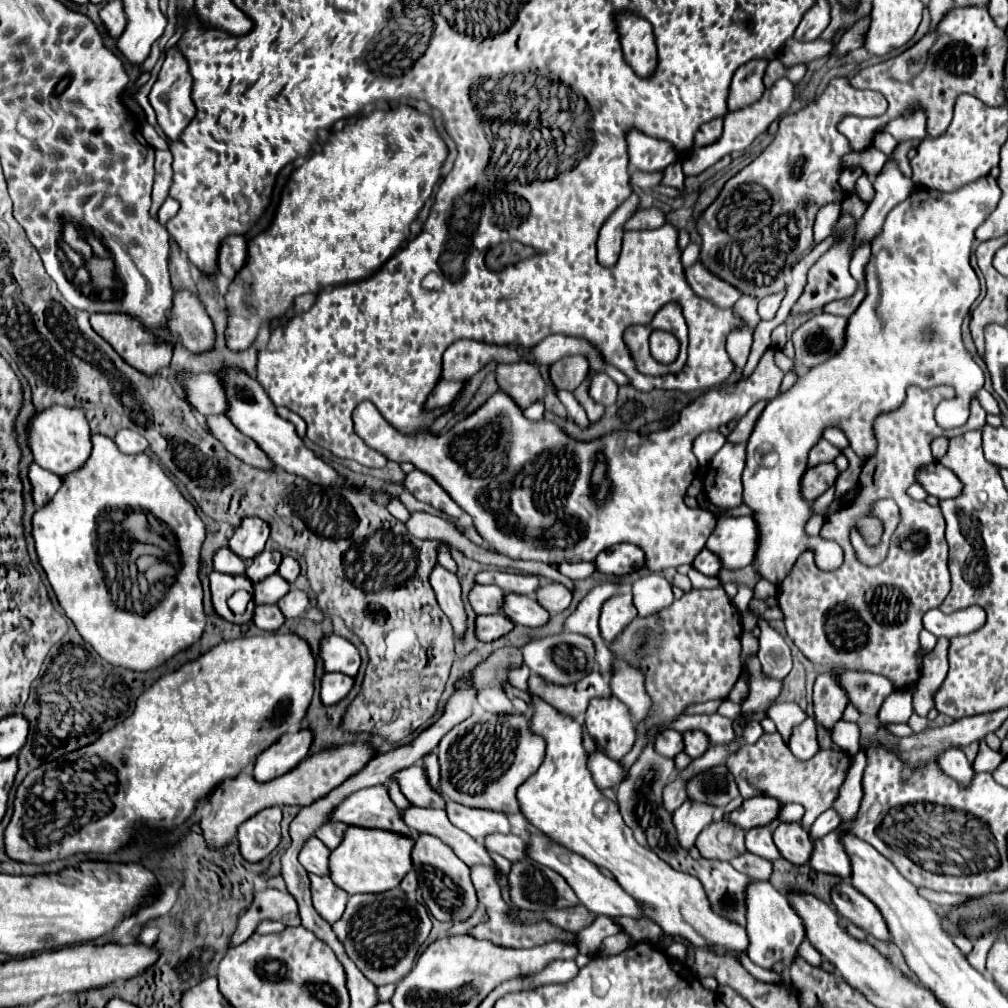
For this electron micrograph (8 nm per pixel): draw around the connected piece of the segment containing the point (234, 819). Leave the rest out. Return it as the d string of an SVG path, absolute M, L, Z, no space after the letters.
M356 742L356 744L328 748L320 754L314 754L312 758L302 760L296 766L296 770L292 770L272 782L266 782L266 784L260 784L252 776L244 776L244 774L222 782L212 796L212 808L214 808L212 814L208 818L202 818L202 830L204 830L204 838L206 838L208 846L210 848L228 846L232 842L232 838L236 838L238 826L242 822L246 822L248 818L252 818L252 814L256 816L264 808L290 806L290 804L300 804L300 806L312 804L314 800L326 796L332 788L340 786L346 778L350 778L352 774L362 770L370 758L372 758L372 748Z

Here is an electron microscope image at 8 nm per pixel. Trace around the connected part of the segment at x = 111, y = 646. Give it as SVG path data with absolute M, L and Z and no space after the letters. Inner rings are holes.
M94 434L92 446L92 456L84 468L68 474L68 478L64 476L64 484L52 502L40 508L32 518L40 566L48 574L66 616L106 662L130 670L150 670L198 642L202 636L206 616L198 568L200 546L206 536L204 522L150 456L144 452L124 454L114 440L104 434ZM116 508L148 510L148 514L164 522L176 538L176 548L170 548L170 554L158 554L156 566L146 570L148 592L140 592L140 588L132 584L122 552L100 552L100 514ZM114 598L136 598L136 614L130 606L120 608Z

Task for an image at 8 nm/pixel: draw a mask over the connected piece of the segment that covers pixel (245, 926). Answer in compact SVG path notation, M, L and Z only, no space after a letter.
M276 888L255 892L250 908L240 918L236 934L232 936L232 946L238 946L252 936L263 920L278 920L286 926L300 926L296 900L288 896L286 890Z

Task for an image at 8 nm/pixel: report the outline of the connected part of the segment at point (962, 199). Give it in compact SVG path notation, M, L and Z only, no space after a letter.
M984 176L950 194L918 186L908 200L894 206L886 216L880 234L872 240L872 256L866 266L866 298L856 308L856 314L848 318L844 346L828 362L822 362L800 376L792 388L780 392L758 418L754 432L746 442L748 458L742 474L744 504L752 510L758 526L754 566L758 574L774 586L780 586L804 550L814 554L816 566L820 568L838 568L842 564L842 548L836 542L806 534L806 522L812 518L814 510L812 504L800 496L800 478L808 466L808 452L822 438L822 432L828 426L842 430L852 444L852 450L866 460L876 448L876 440L872 436L874 418L880 412L898 408L906 398L908 386L930 388L948 384L954 386L956 392L968 400L968 404L984 386L980 366L962 344L960 326L980 294L978 278L970 266L974 232L976 226L980 226L980 222L984 222L984 218L988 218L988 214L996 208L998 200L1000 188L996 178Z

